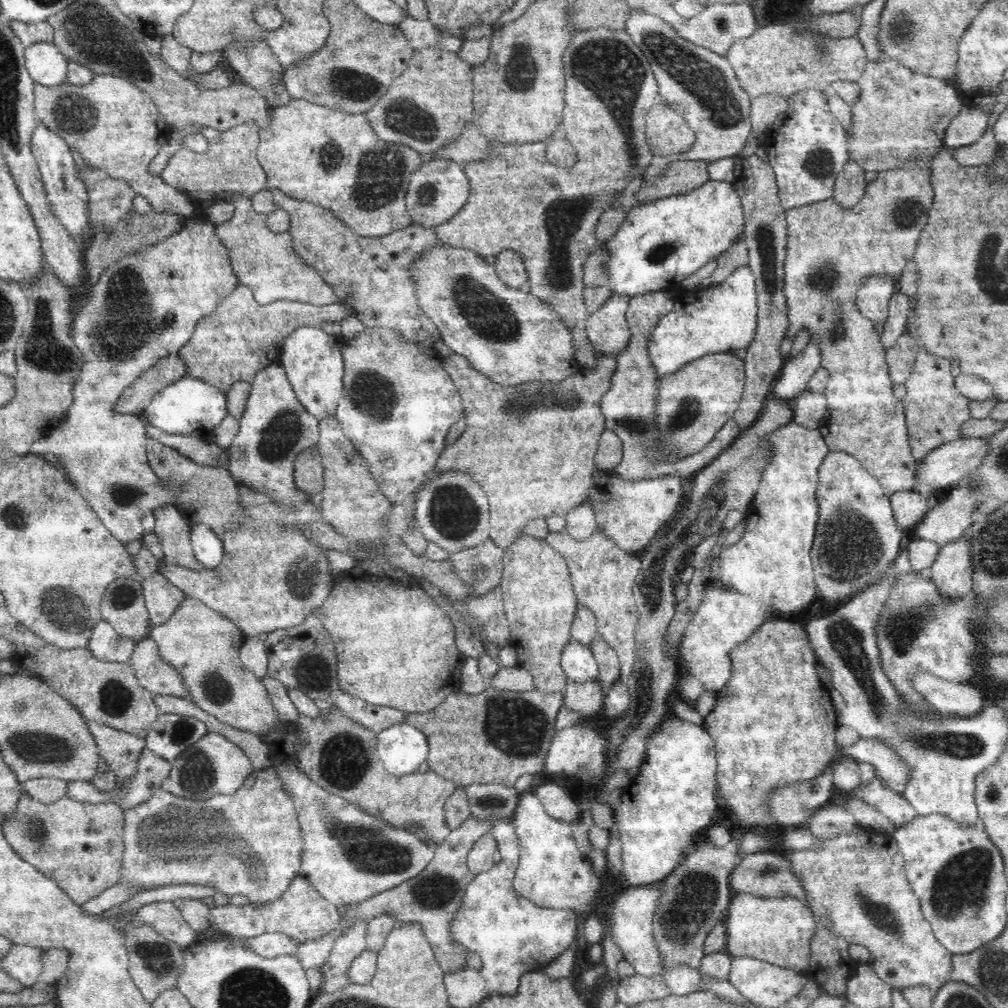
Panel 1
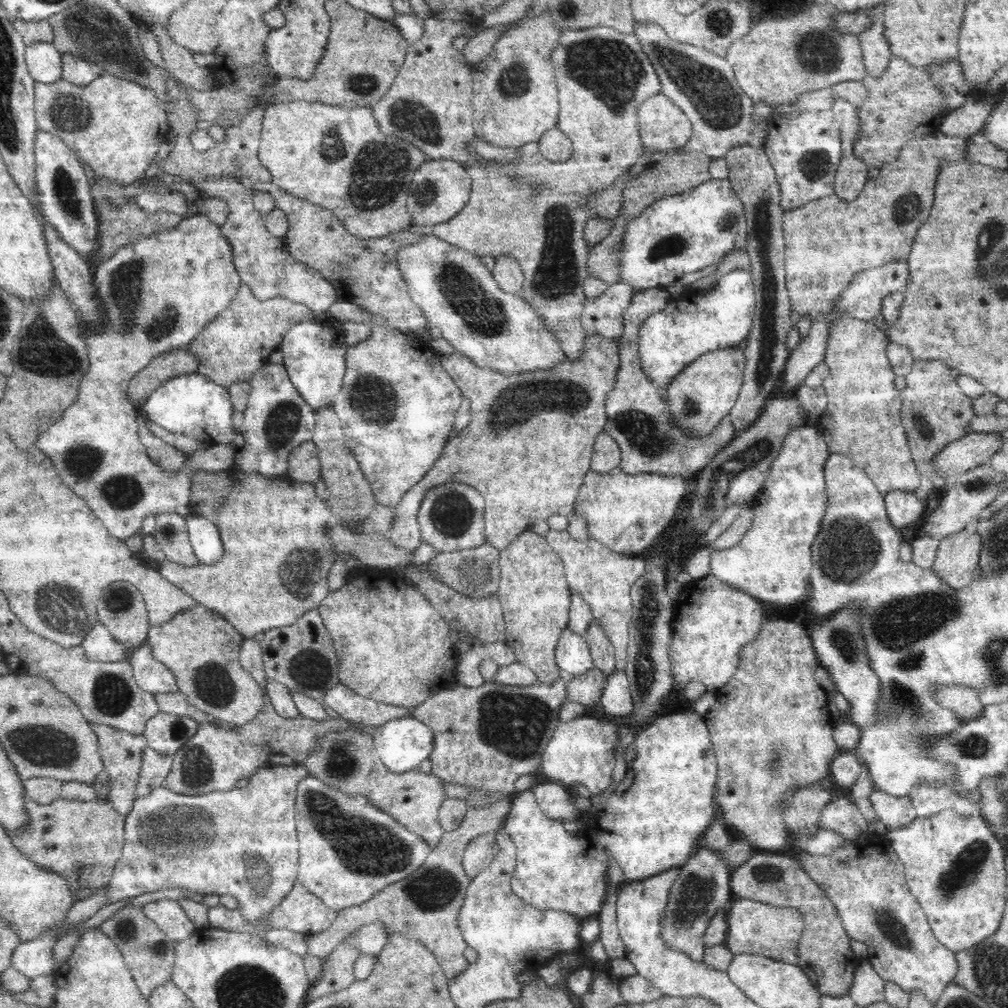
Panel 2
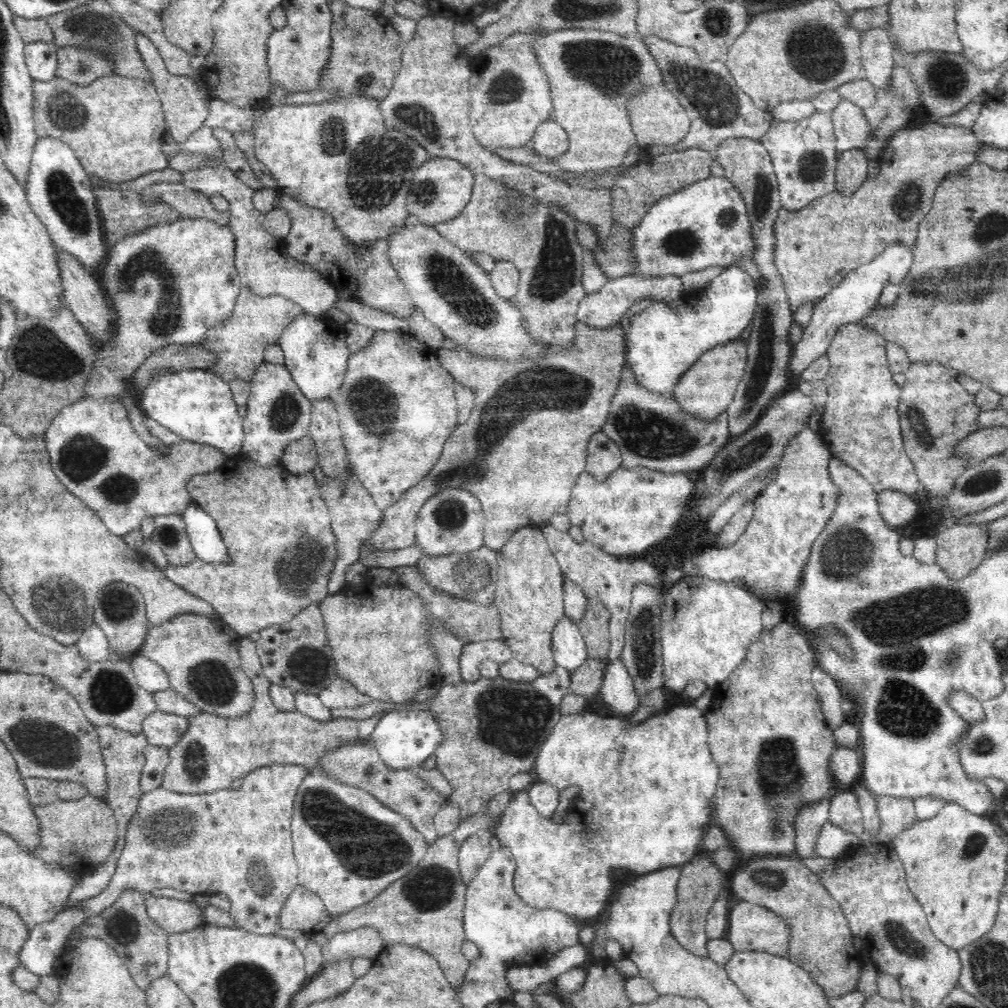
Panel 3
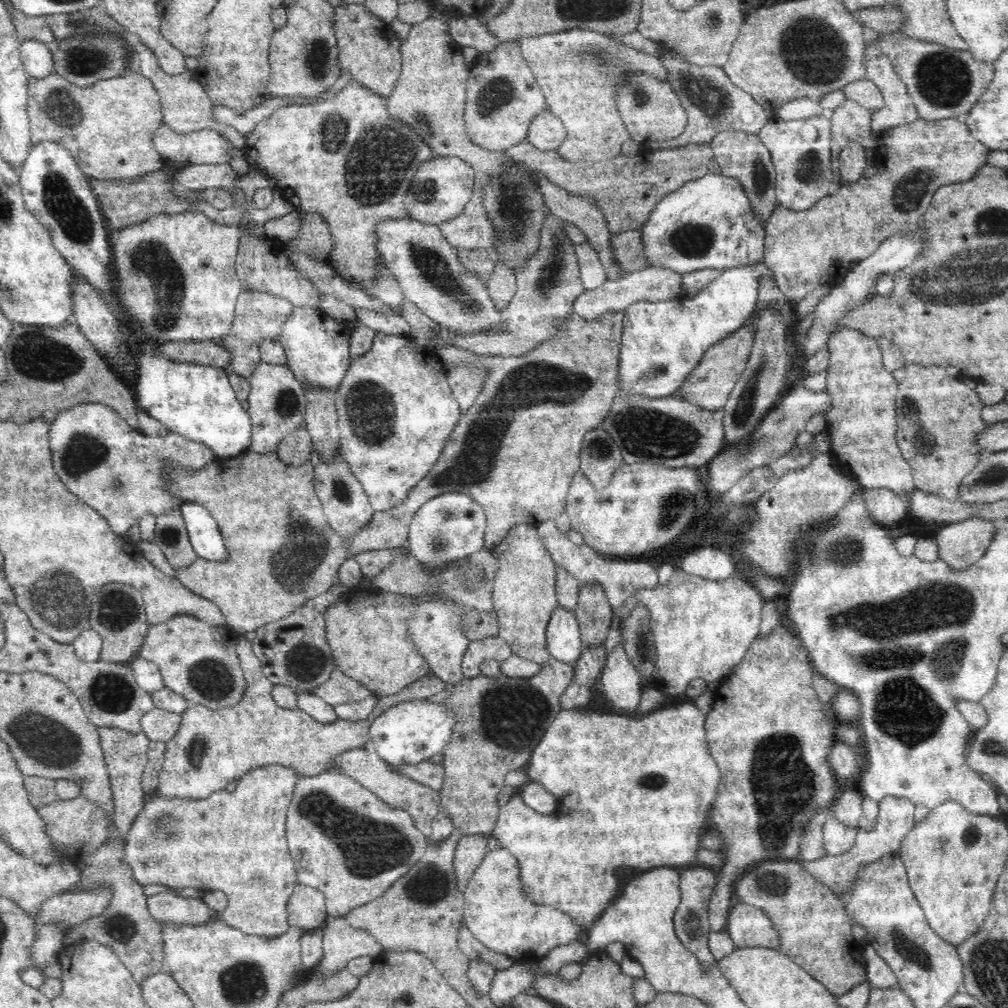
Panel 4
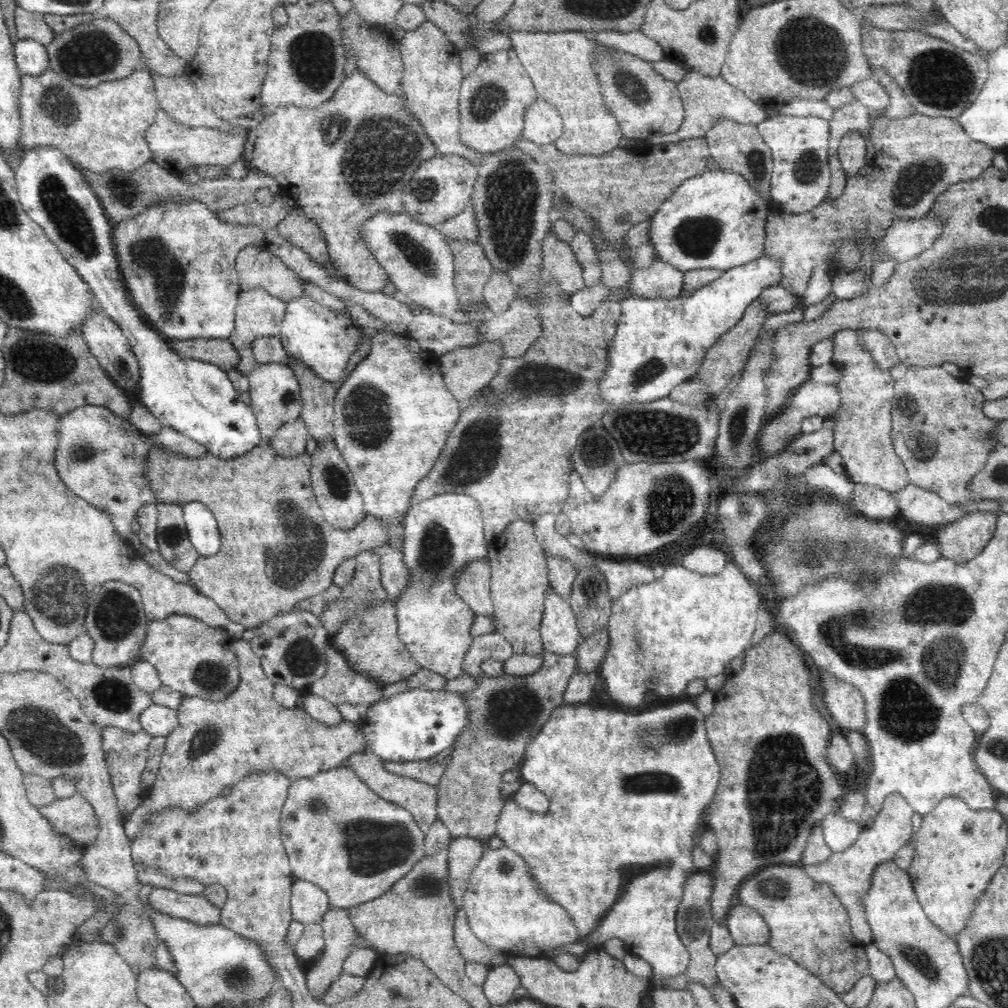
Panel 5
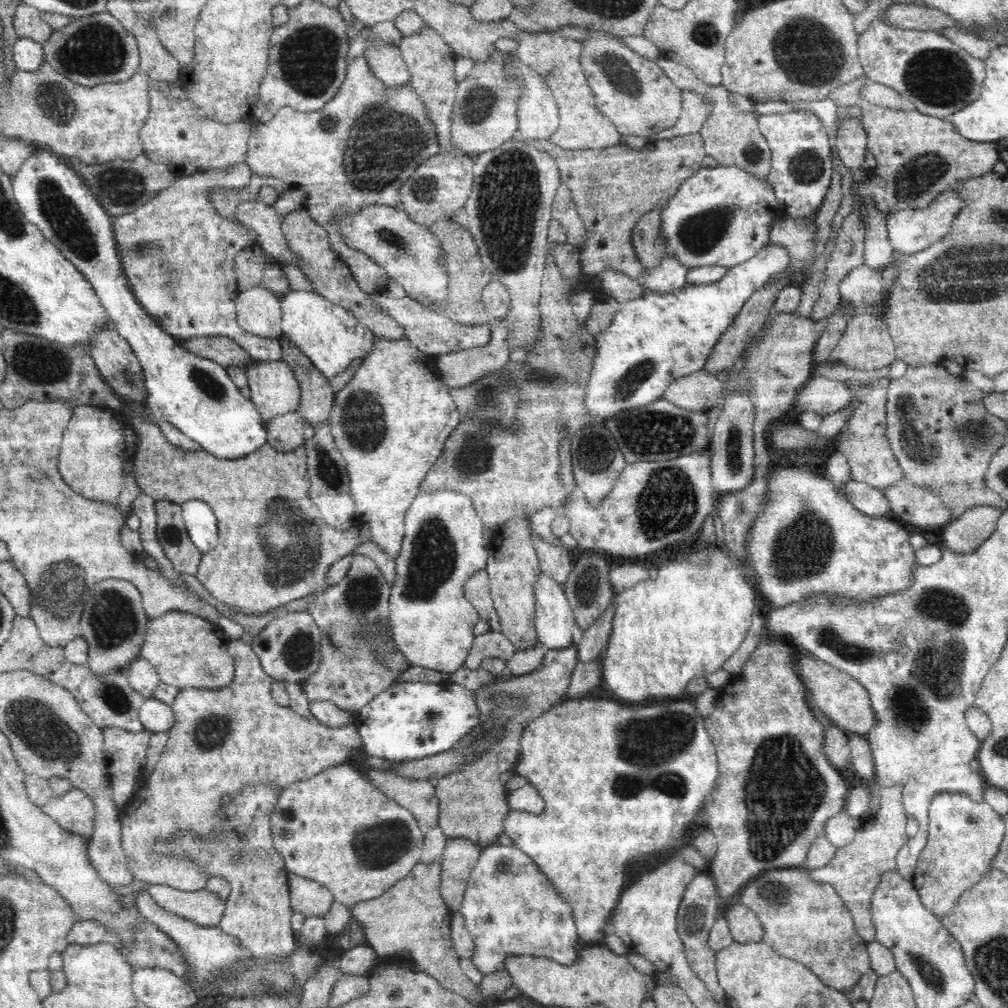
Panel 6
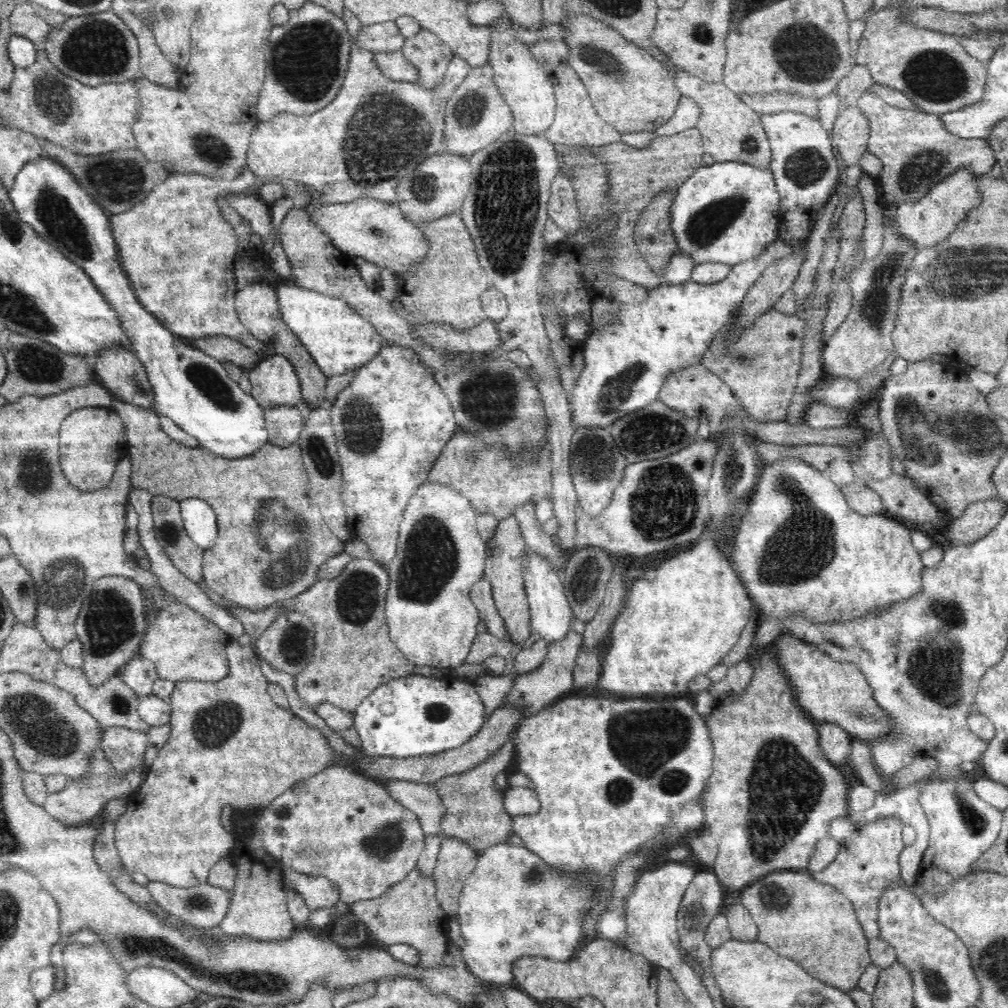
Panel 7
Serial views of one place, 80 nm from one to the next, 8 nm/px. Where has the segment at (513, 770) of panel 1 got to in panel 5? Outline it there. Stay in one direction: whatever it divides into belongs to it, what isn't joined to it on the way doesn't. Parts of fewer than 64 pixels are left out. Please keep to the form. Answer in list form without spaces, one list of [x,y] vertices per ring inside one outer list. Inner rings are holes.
[[[545,652],[542,657],[543,665],[534,674],[515,677],[504,673],[500,678],[478,674],[476,688],[461,694],[470,714],[470,724],[454,742],[452,754],[444,762],[445,771],[437,788],[437,813],[440,821],[450,829],[450,836],[474,837],[487,843],[495,835],[500,811],[506,801],[501,794],[503,774],[520,766],[531,740],[535,740],[542,731],[552,712],[564,705],[565,690],[574,672],[577,672],[577,655],[558,656]]]

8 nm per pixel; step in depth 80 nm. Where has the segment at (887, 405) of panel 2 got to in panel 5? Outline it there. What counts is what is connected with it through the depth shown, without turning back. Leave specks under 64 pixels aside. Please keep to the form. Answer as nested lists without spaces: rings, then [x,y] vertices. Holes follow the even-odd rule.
[[[838,331],[833,336],[833,343],[834,352],[831,363],[836,367],[836,371],[840,372],[840,380],[836,383],[836,388],[840,393],[841,402],[840,408],[832,414],[835,420],[833,436],[835,456],[843,461],[846,475],[853,483],[870,484],[888,492],[896,493],[911,482],[908,478],[908,471],[906,471],[902,459],[896,454],[892,437],[890,437],[895,380],[890,371],[882,371],[876,366],[872,353],[864,351],[864,345],[857,340],[854,331]]]

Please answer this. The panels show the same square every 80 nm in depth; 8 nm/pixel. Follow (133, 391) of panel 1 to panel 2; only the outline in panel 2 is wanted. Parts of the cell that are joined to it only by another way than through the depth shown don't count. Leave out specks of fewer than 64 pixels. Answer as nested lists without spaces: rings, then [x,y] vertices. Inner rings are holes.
[[[182,347],[156,356],[147,368],[134,376],[129,383],[127,399],[135,407],[141,407],[158,386],[178,376],[195,373],[198,363],[198,359]]]

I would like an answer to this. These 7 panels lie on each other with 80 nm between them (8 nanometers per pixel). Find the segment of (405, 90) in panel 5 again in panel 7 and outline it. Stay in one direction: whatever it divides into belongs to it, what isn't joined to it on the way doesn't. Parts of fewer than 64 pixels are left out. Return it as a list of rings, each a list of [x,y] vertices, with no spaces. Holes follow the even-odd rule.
[[[421,29],[415,36],[406,38],[401,51],[406,60],[418,69],[417,84],[426,90],[444,82],[446,68],[452,60],[453,50],[429,30]]]

